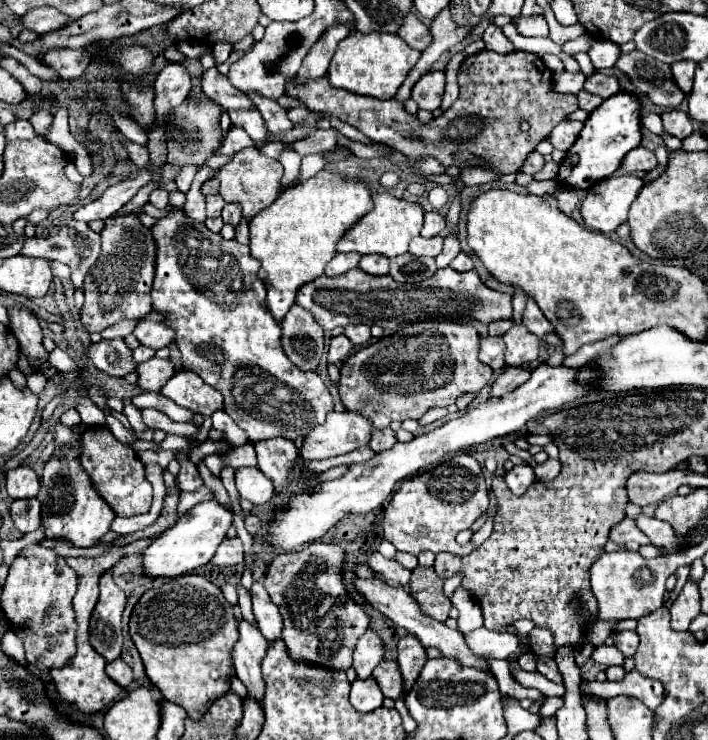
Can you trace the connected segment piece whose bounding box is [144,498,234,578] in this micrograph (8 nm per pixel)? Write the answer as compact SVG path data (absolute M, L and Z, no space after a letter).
M214 498L208 502L196 504L190 512L186 512L172 528L160 534L146 550L144 550L144 574L150 578L176 578L194 572L196 568L208 564L216 554L220 542L226 538L228 528L232 526L234 512Z

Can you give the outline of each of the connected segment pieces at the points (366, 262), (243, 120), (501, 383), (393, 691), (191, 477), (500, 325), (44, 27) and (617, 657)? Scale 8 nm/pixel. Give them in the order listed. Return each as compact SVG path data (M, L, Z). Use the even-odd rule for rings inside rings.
M368 254L368 256L362 256L360 264L358 264L364 272L368 274L374 274L374 276L384 276L388 274L388 258L380 256L380 254Z
M256 108L254 110L232 110L228 114L230 114L232 124L238 124L246 130L246 134L254 140L256 148L262 148L268 144L268 130Z
M506 368L498 378L496 382L492 384L492 390L490 390L490 396L504 396L512 390L516 390L520 384L524 384L526 380L530 378L530 372L528 370L522 370L522 368Z
M382 660L382 662L374 668L372 676L374 676L376 682L380 684L382 694L384 694L386 698L398 700L398 698L404 696L404 678L402 678L400 668L398 668L398 664L396 664L394 660Z
M178 450L176 452L176 460L180 464L180 474L178 474L178 488L184 490L184 492L192 492L196 488L202 486L202 478L196 470L196 464L190 462L190 456L184 452L184 450Z
M498 320L498 322L492 322L492 324L488 326L488 334L490 334L490 336L502 336L502 334L506 334L510 328L512 328L512 322L510 322L510 320Z
M34 8L28 14L24 14L24 18L18 18L18 24L26 30L38 32L38 34L46 34L52 30L62 28L68 20L68 16L64 16L60 10L56 8Z
M598 646L594 648L592 656L590 656L594 662L600 662L600 664L606 664L606 666L614 666L614 664L622 664L624 662L624 654L618 652L614 646Z

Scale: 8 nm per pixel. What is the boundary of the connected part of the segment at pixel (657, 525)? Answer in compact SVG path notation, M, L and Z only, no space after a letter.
M640 514L636 518L636 524L652 540L652 544L668 548L670 554L676 554L676 552L682 550L680 538L676 538L676 534L674 534L674 530L672 530L672 526L668 522L662 522L662 520L656 520L656 518Z

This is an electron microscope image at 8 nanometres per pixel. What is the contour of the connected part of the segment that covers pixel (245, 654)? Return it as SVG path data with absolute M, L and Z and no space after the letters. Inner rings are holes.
M244 618L238 620L238 632L240 632L240 638L232 648L234 670L236 670L236 676L246 684L248 692L262 704L264 680L260 674L260 660L268 648L268 642L260 634L260 630Z

